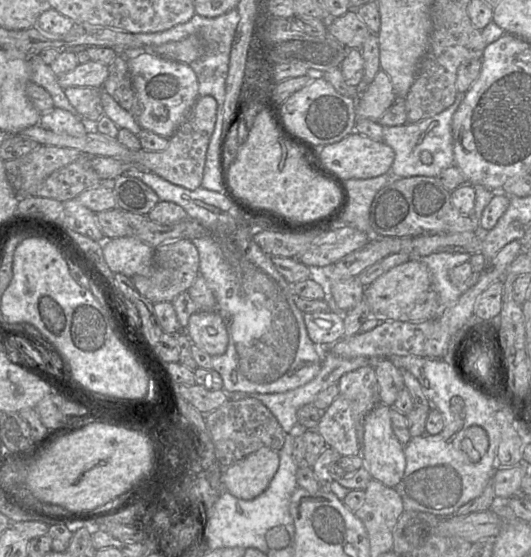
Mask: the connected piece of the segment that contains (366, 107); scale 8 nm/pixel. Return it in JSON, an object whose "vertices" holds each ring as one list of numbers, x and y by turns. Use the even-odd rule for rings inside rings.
{"vertices":[[380,70,356,101,358,118,378,121,397,97,388,74]]}

